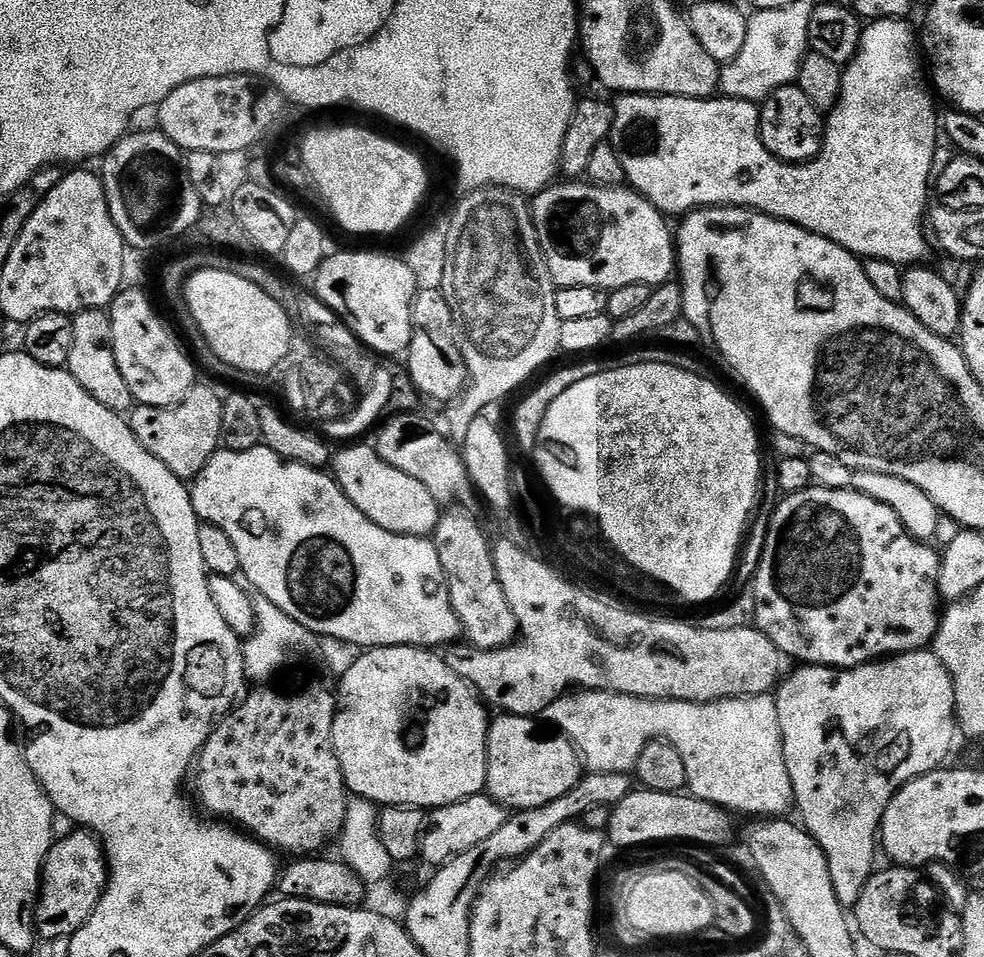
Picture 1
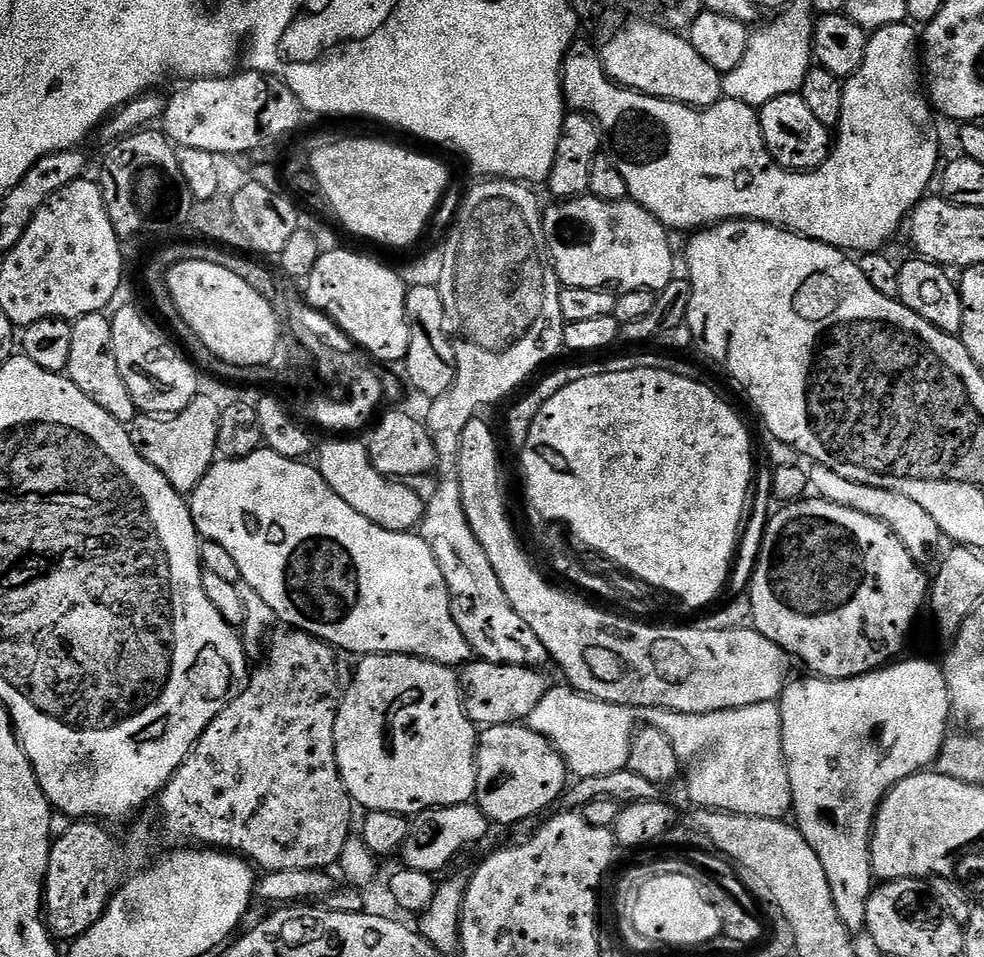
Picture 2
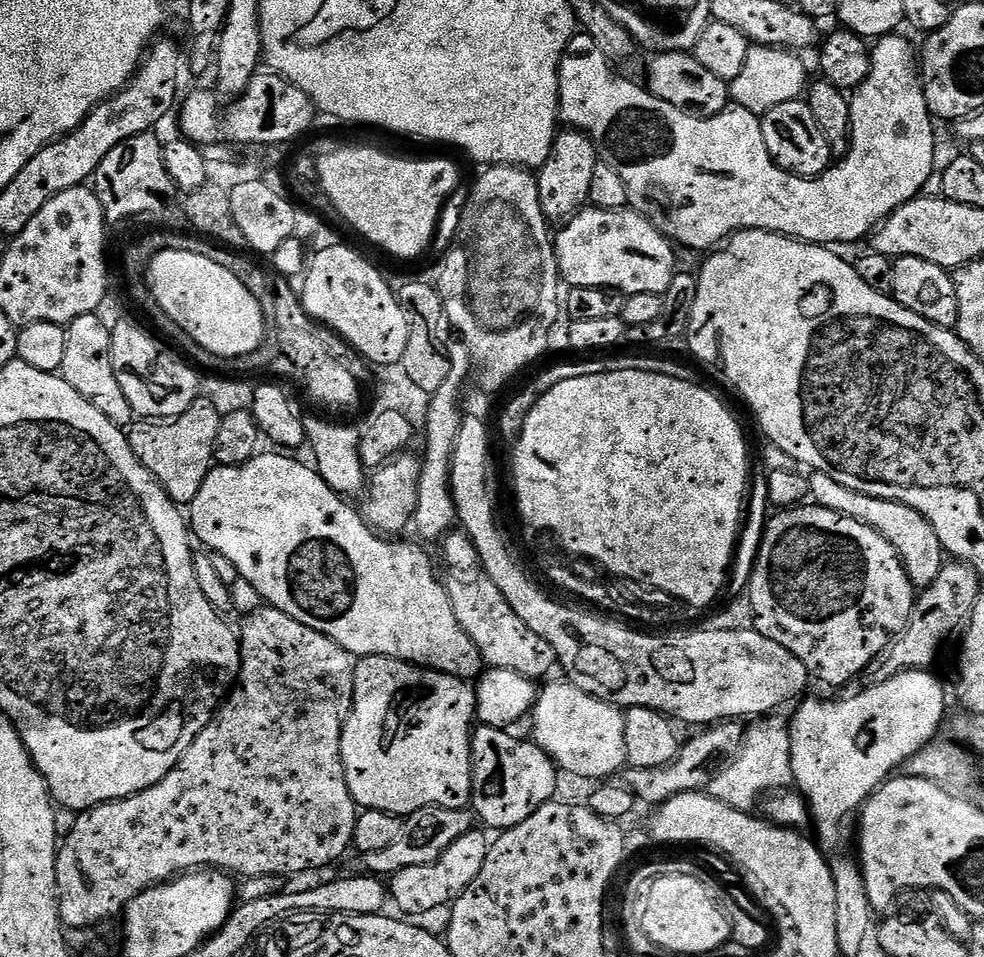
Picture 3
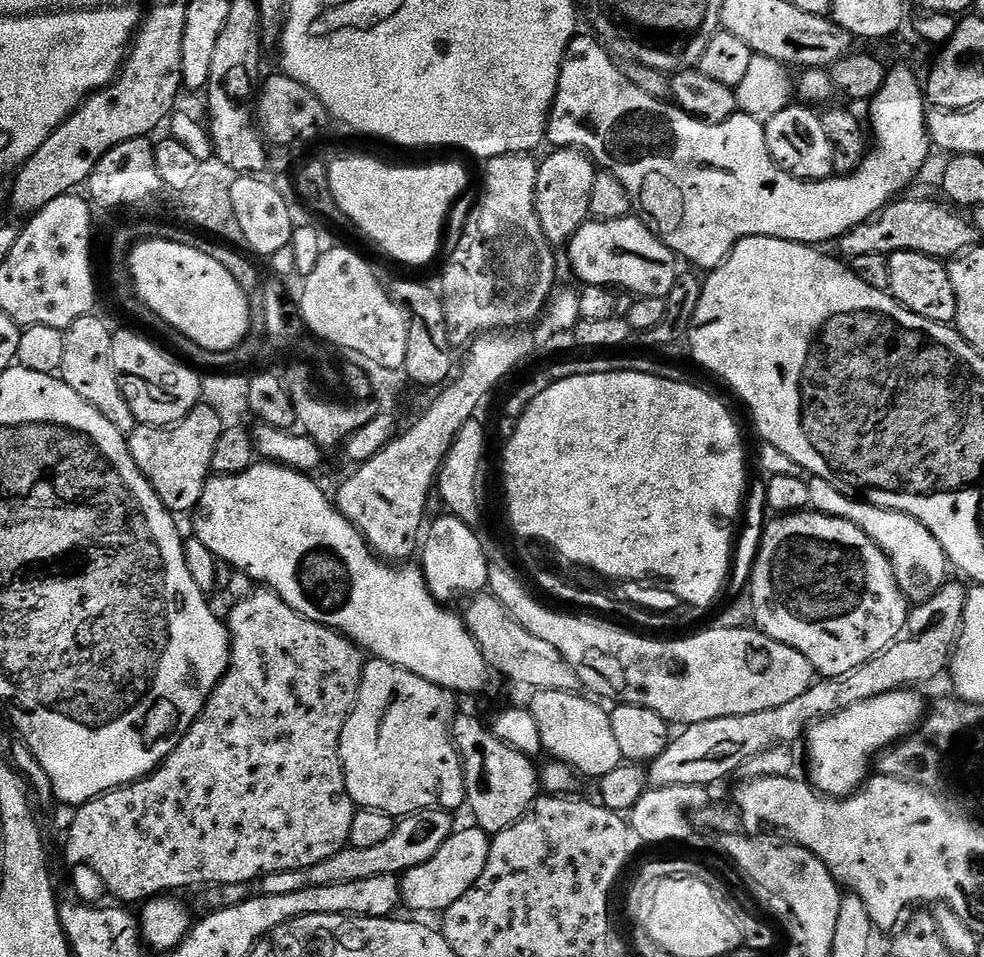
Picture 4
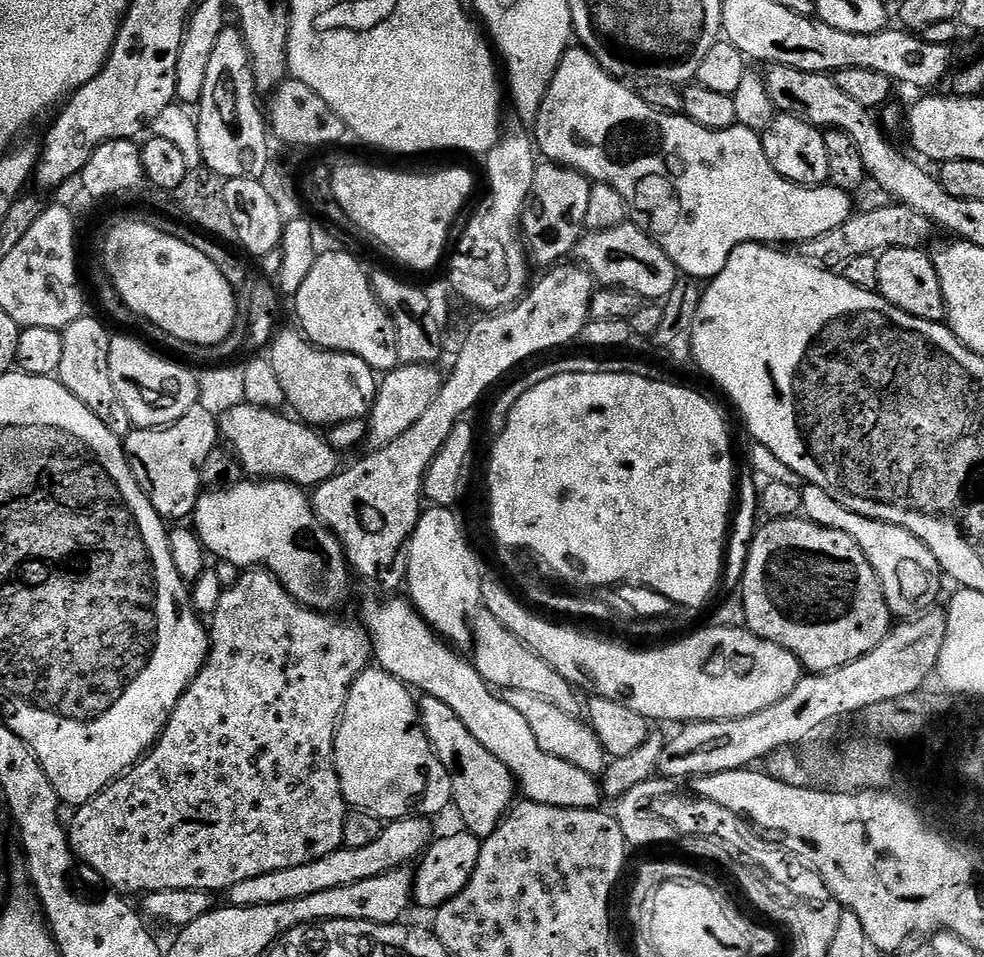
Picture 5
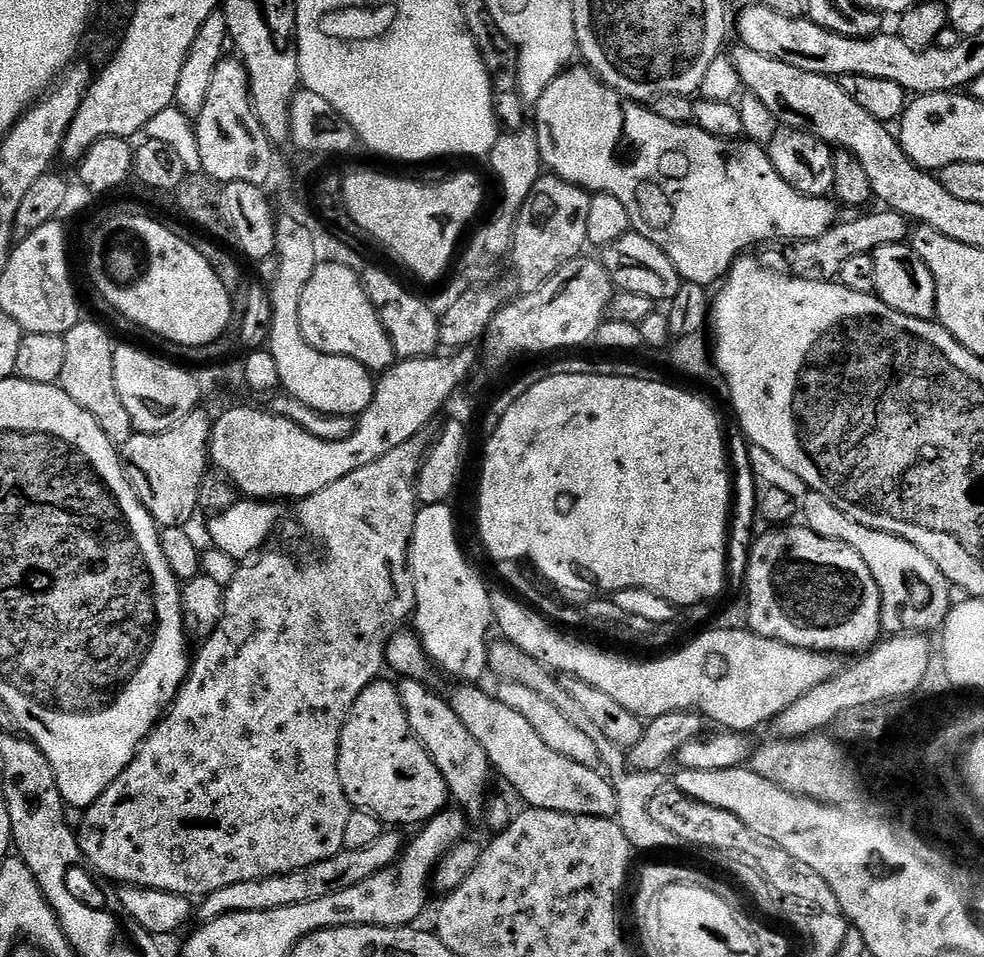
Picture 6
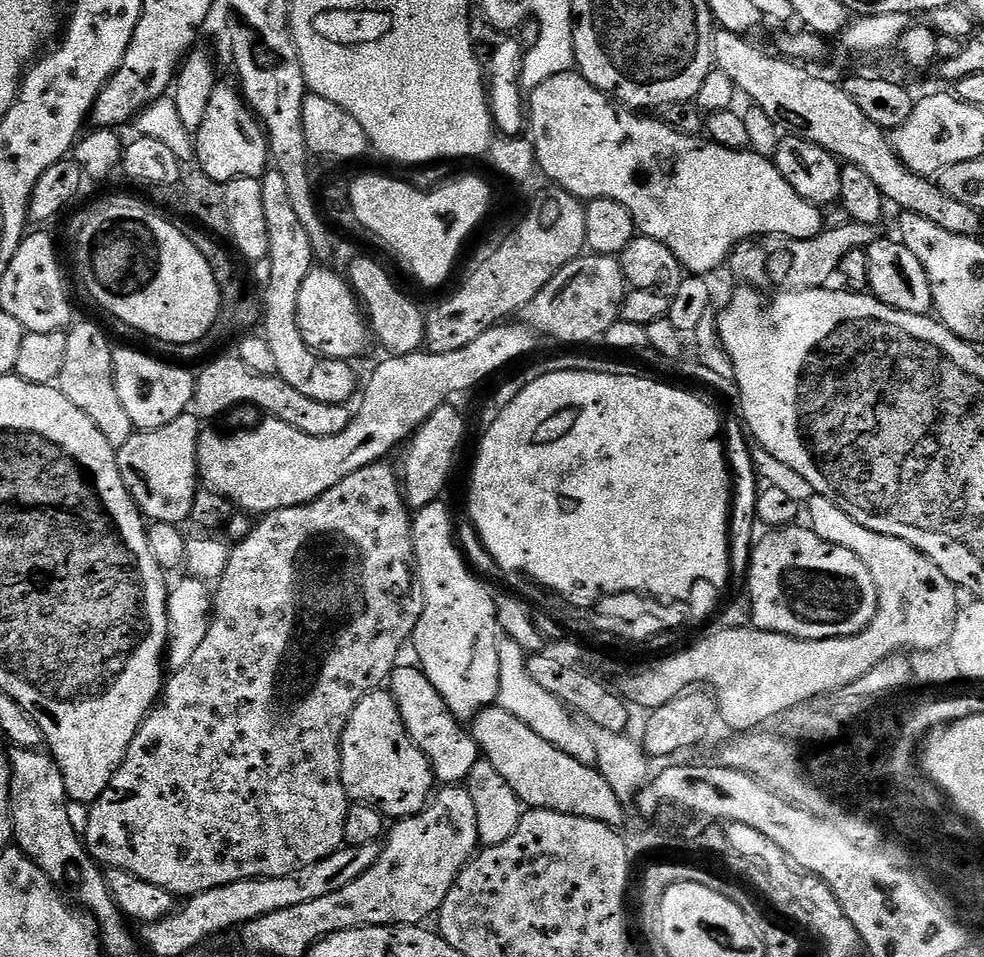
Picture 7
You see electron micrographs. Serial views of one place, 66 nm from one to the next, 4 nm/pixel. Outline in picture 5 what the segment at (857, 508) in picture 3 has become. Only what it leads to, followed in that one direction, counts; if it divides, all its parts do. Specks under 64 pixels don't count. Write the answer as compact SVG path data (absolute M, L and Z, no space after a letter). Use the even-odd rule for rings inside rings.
M813 484L803 485L802 512L810 522L842 530L844 534L850 534L854 542L858 542L858 546L874 566L893 617L901 621L911 620L921 612L937 607L936 599L940 596L940 580L942 581L940 563L938 558L934 558L932 551L910 530L856 514L854 510L842 506L842 502L838 502L826 490L822 490L822 486Z

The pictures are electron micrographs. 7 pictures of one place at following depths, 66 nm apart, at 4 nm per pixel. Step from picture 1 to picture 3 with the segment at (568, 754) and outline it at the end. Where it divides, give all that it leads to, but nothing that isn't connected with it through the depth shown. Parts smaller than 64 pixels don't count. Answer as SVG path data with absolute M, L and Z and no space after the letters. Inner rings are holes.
M477 727L472 733L472 802L475 813L485 829L503 830L526 822L534 810L549 803L556 792L556 762L531 739L515 740L503 728Z

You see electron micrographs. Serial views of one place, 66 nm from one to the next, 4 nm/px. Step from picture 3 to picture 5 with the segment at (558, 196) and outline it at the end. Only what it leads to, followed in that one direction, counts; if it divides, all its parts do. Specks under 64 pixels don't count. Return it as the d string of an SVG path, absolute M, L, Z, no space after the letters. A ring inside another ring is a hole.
M540 162L536 165L534 174L534 186L532 187L532 199L529 200L527 208L522 213L522 232L526 244L534 253L534 260L544 266L555 266L567 261L568 256L577 251L578 245L586 235L586 214L589 213L590 190L593 181L583 176L578 170L567 168L564 164L553 164L551 162Z

